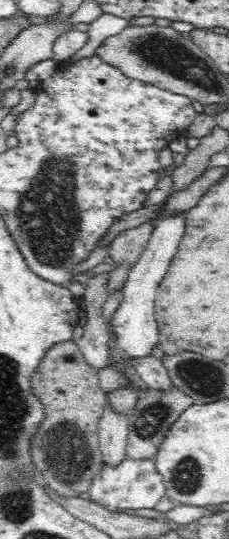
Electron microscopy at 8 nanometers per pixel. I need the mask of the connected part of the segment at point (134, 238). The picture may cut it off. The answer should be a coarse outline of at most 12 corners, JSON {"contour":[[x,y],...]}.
{"contour":[[150,222],[122,230],[109,243],[117,263],[109,290],[121,289],[129,265],[151,234]]}

